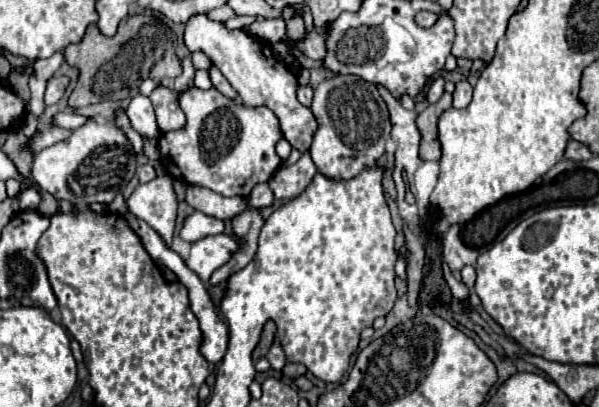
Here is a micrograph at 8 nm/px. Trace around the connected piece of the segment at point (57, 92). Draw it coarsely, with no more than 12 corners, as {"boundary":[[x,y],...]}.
{"boundary":[[54,76],[46,86],[46,106],[62,98],[68,78]]}

